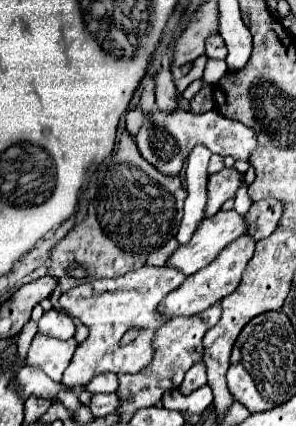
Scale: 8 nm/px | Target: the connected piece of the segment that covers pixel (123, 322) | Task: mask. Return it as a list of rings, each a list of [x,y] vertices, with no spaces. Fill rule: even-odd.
[[[144,265],[142,269],[126,273],[124,277],[100,279],[100,281],[78,285],[66,291],[60,297],[62,309],[68,315],[78,317],[90,329],[90,335],[84,343],[78,345],[68,369],[64,371],[62,383],[68,387],[84,385],[100,373],[110,373],[110,371],[116,375],[136,373],[148,367],[148,363],[152,363],[152,357],[154,357],[152,337],[156,335],[156,329],[160,329],[160,325],[170,321],[170,317],[164,317],[158,311],[158,305],[162,303],[162,297],[172,293],[184,279],[186,279],[184,273],[168,265],[162,265],[162,267]],[[130,327],[140,327],[142,331],[132,343],[122,345],[120,339]]]

